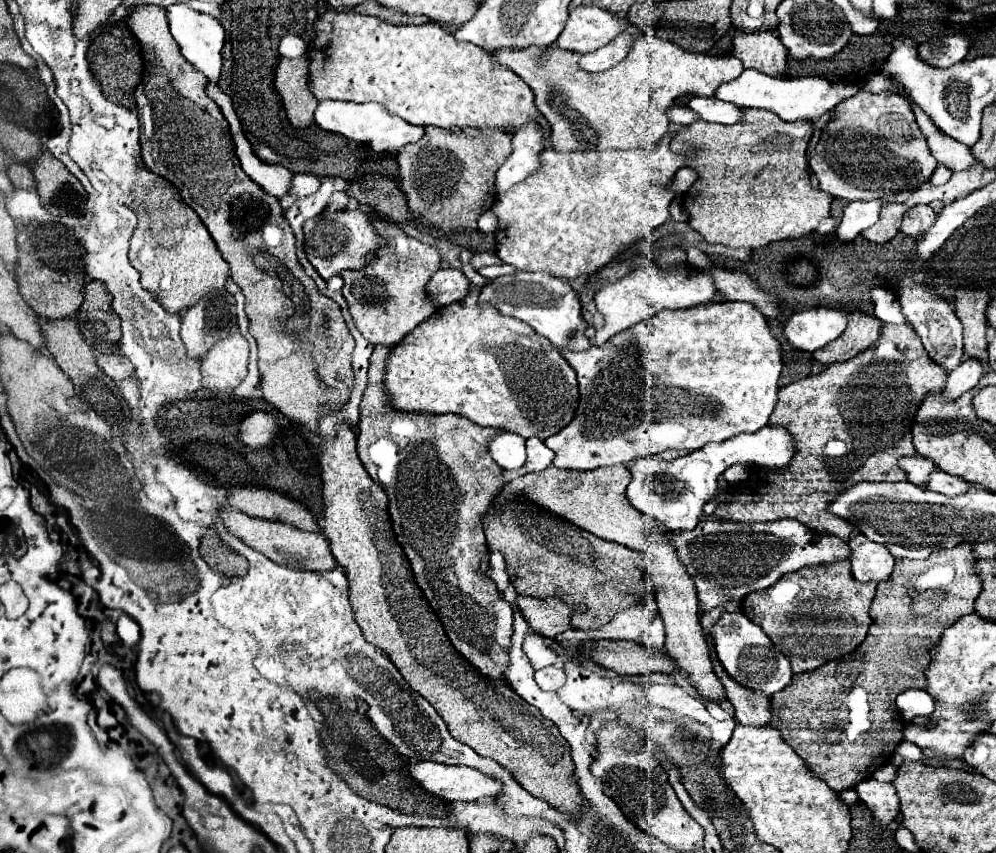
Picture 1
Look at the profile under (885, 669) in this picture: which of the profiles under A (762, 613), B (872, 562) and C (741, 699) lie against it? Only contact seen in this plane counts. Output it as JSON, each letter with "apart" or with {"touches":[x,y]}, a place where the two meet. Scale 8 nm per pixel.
{"A":{"touches":[855,648]},"B":{"touches":[890,575]},"C":{"touches":[770,713]}}

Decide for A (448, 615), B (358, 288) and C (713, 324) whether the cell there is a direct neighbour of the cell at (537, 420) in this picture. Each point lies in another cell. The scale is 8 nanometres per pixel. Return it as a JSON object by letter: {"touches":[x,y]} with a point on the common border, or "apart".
{"A":{"touches":[425,412]},"B":{"touches":[414,327]},"C":{"touches":[577,389]}}

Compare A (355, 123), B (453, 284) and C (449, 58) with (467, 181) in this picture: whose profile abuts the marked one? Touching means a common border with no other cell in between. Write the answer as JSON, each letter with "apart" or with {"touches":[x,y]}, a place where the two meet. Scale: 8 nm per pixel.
{"A":{"touches":[412,142]},"B":"apart","C":{"touches":[468,127]}}

